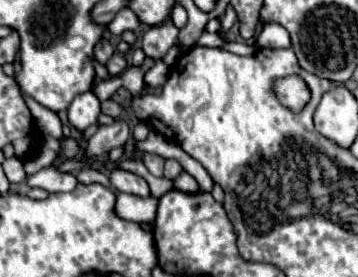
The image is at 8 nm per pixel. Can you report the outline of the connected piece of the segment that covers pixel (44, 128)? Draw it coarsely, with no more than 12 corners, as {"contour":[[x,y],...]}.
{"contour":[[34,104],[32,118],[43,135],[63,138],[62,123],[52,110]]}

